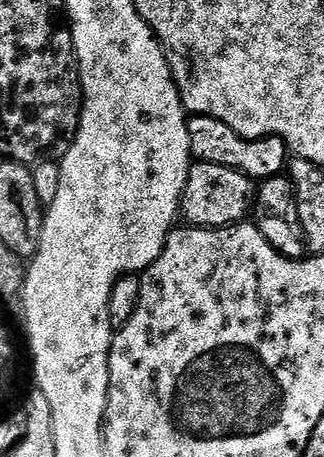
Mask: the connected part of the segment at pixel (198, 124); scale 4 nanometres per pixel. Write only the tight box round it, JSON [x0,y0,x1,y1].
[189,114,291,180]

